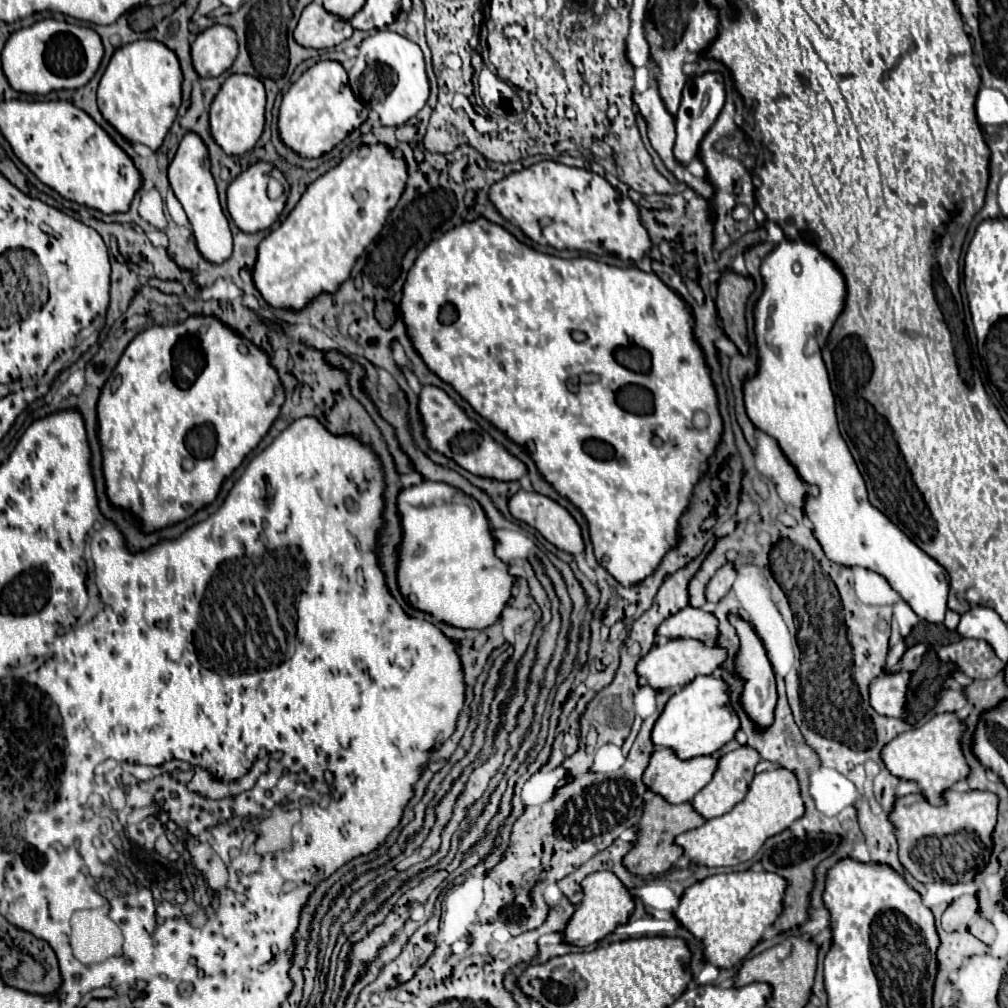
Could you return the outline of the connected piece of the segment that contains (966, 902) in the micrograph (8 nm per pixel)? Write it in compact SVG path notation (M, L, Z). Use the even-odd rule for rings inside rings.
M964 894L960 898L956 898L942 914L942 922L940 926L946 932L954 932L962 926L968 926L970 918L978 914L978 900L976 894Z

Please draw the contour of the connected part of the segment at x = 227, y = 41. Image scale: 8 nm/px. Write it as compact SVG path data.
M214 24L200 32L192 42L192 64L200 78L214 78L228 70L238 54L238 42L232 28Z

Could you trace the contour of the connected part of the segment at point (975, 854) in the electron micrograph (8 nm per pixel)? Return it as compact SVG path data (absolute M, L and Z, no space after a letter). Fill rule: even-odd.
M901 780L895 787L896 802L890 810L890 822L894 824L894 836L898 840L898 856L902 866L918 880L918 882L972 882L972 876L984 868L988 862L988 854L992 848L992 830L996 824L996 814L998 814L998 796L992 792L980 792L980 790L970 790L970 792L954 792L946 790L944 792L944 804L942 806L932 806L924 800L920 794L916 783Z

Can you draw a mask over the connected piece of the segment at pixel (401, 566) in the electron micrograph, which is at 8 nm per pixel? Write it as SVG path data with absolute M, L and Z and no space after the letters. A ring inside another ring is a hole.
M422 480L416 486L400 490L396 508L402 526L396 572L400 594L416 610L426 612L432 618L456 628L484 630L496 624L502 608L506 606L506 600L512 596L514 578L508 574L508 566L494 554L494 538L488 530L488 518L480 504L450 484Z

